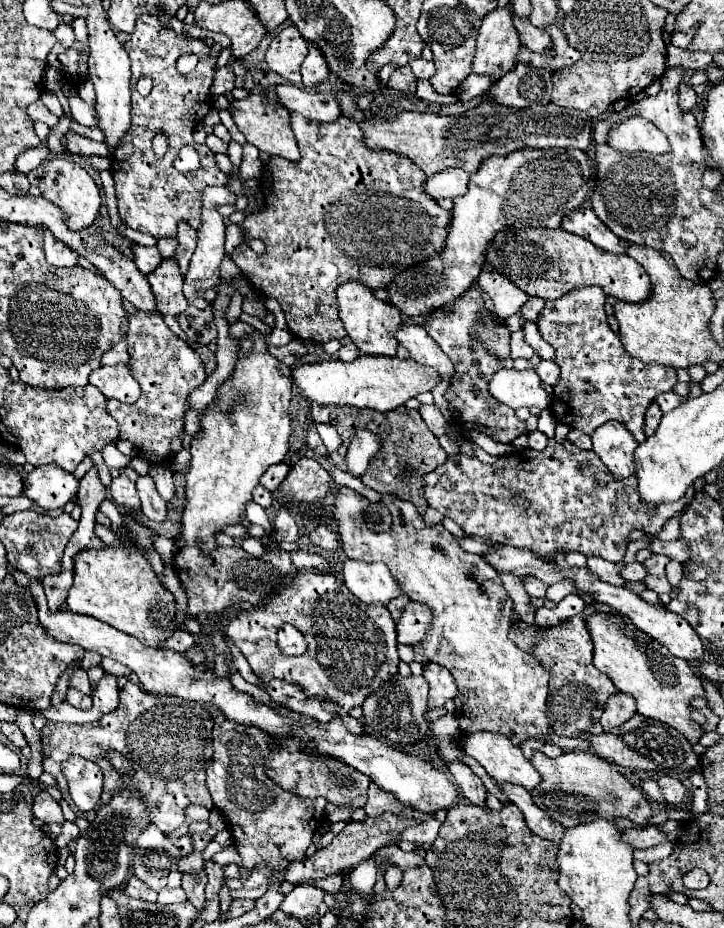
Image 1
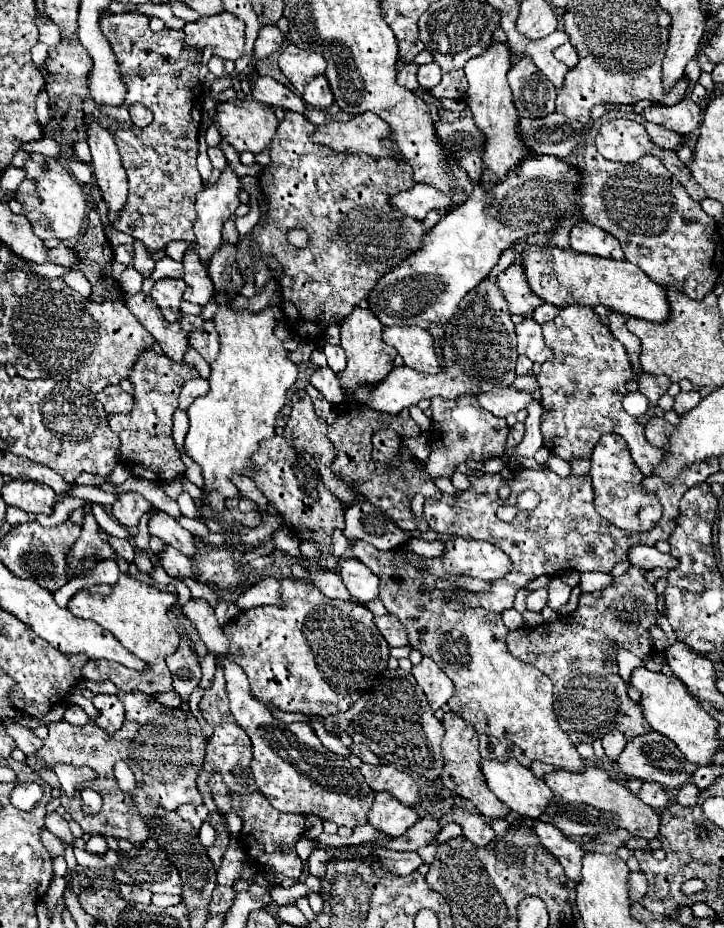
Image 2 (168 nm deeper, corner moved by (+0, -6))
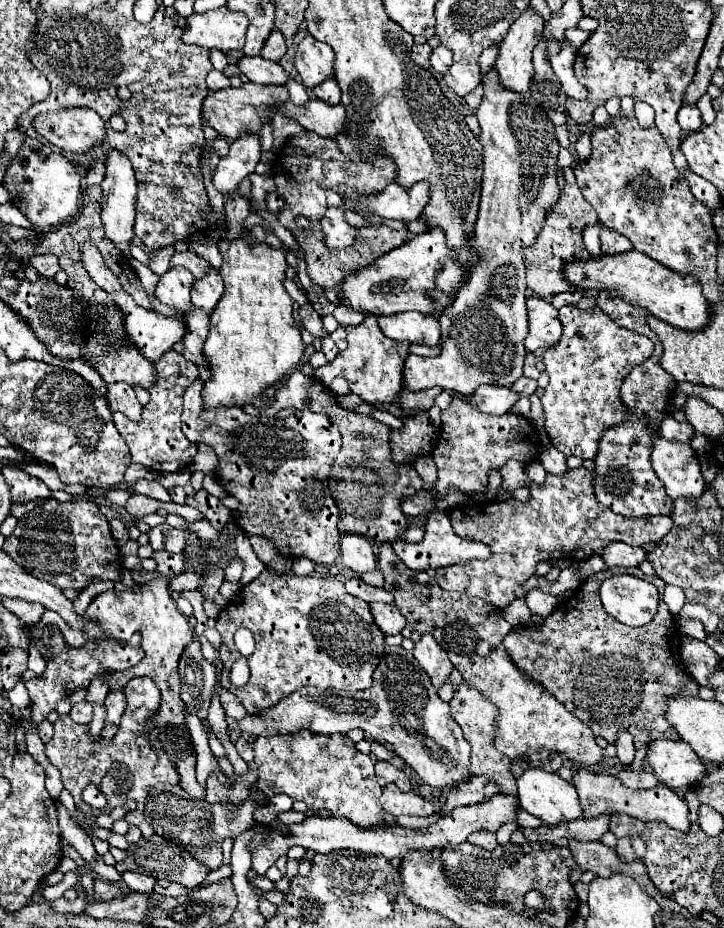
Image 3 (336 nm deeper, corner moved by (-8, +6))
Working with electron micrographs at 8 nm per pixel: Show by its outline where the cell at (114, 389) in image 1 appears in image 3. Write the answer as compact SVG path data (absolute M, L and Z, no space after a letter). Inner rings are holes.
M114 382L108 384L108 406L112 412L120 410L124 412L128 418L140 420L140 412L142 412L142 404L136 398L136 392L130 384L124 382Z

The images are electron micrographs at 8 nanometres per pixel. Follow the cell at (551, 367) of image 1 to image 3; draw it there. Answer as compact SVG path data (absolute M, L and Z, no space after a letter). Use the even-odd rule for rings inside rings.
M520 376L514 384L512 384L512 390L518 392L520 396L530 396L534 394L538 388L538 382L534 378L528 378L528 376Z

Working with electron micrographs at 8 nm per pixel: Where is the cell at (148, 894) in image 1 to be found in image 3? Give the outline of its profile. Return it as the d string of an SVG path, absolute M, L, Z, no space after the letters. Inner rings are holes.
M124 872L122 880L132 892L144 892L144 894L150 894L154 890L154 884L156 884L154 876L138 874L138 872Z

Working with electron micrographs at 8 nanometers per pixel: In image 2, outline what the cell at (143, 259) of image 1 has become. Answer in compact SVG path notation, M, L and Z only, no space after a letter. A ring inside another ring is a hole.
M164 256L162 260L156 262L154 270L152 270L152 280L160 280L160 278L182 278L184 276L184 266L182 262L176 262L168 256Z

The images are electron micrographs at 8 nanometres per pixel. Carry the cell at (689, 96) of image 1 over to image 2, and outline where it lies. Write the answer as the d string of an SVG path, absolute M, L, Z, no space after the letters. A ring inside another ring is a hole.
M690 98L673 106L651 105L645 108L644 115L648 122L662 124L680 136L690 136L700 122L700 108Z

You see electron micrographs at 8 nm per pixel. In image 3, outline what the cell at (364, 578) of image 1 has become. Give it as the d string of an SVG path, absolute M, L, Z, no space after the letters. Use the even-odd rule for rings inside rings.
M344 534L342 542L340 542L340 550L342 550L342 556L340 556L342 564L346 568L354 570L356 574L364 574L364 572L376 570L374 548L364 536Z

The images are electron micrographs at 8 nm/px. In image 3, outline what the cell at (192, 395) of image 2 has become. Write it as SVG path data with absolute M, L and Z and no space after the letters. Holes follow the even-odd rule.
M200 380L192 384L184 392L184 412L182 412L182 432L190 442L204 442L214 448L218 454L218 470L216 478L218 482L240 500L240 508L234 512L236 524L246 534L260 534L270 538L276 548L286 556L308 556L314 564L332 566L338 558L338 520L340 510L330 494L328 478L330 478L330 466L334 464L334 458L340 452L342 440L338 426L332 418L326 414L316 414L310 410L296 410L286 420L278 418L254 418L250 414L222 414L222 408L218 410L204 410L202 406L202 384Z

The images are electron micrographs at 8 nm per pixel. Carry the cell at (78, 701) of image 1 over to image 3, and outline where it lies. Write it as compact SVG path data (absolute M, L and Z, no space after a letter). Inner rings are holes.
M82 700L82 702L74 704L72 710L70 710L70 718L74 722L78 722L78 724L90 724L90 720L92 720L92 706L90 706L90 702Z

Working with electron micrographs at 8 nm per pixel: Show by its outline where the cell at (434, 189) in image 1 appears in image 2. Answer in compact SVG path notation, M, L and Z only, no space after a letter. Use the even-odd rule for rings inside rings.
M414 184L410 190L398 192L390 198L390 206L394 210L400 210L404 216L410 216L414 220L424 220L430 210L450 206L450 202L450 196L426 184Z

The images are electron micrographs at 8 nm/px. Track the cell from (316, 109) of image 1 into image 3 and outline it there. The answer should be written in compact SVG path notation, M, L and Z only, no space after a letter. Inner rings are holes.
M244 56L238 60L238 68L248 76L250 82L262 86L284 86L290 80L288 72L278 62L264 60L262 56Z

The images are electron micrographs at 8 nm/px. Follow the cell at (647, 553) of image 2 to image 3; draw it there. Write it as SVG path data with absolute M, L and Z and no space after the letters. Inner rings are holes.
M614 542L614 544L606 546L602 558L608 564L608 568L614 568L614 566L640 566L646 560L646 550L628 546L624 542Z

